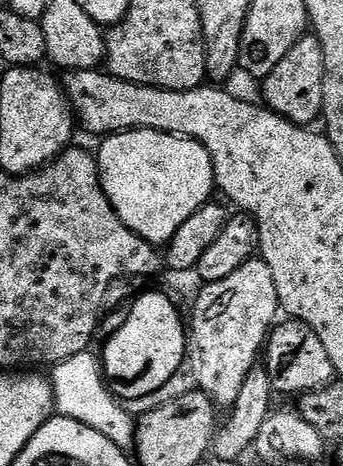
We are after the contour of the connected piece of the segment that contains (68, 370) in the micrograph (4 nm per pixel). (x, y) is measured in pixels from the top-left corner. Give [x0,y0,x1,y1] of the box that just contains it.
[51,351,136,450]

